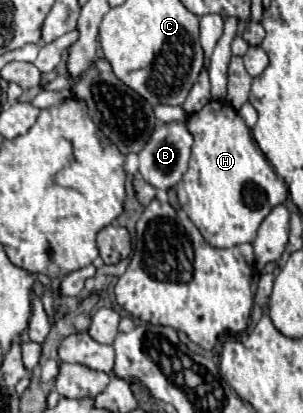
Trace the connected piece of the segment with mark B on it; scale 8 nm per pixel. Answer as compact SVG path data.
M186 119L184 121L172 121L172 123L156 125L154 133L150 135L150 141L146 141L144 149L138 153L142 177L150 185L154 185L156 189L164 189L166 191L166 189L174 187L182 179L186 169L188 169L192 143L194 143L194 137L190 137L190 131L186 129Z

